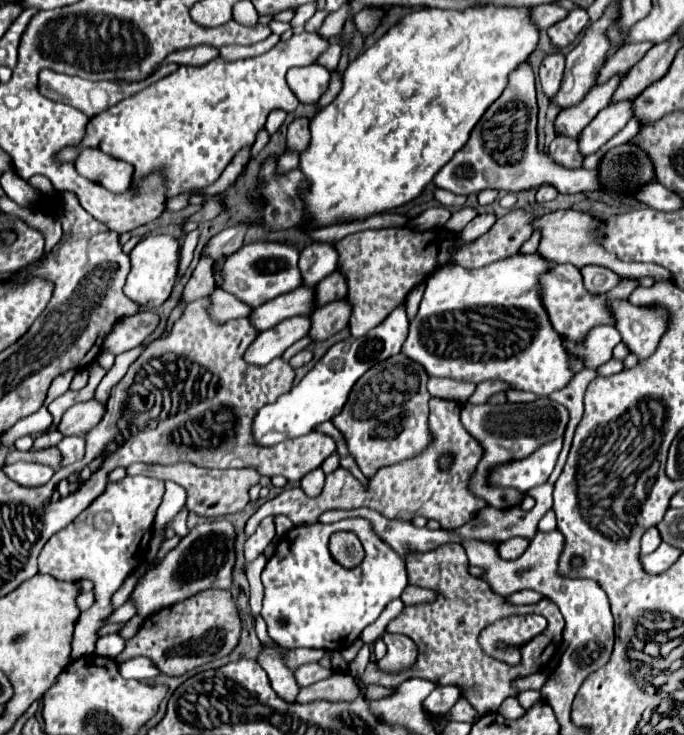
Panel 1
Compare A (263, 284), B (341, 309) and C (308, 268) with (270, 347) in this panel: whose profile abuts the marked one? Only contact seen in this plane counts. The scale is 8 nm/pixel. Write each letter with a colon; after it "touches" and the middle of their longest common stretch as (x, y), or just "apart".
A: apart
B: touches (310, 325)
C: apart

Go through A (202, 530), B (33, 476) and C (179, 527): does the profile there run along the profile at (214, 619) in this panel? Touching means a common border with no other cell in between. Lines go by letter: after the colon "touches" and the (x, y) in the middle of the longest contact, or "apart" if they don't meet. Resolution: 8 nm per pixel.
A: touches (187, 598)
B: apart
C: apart

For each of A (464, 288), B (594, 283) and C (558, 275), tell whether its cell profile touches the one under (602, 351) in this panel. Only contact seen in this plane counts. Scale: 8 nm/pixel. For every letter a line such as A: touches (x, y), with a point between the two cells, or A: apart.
A: touches (563, 346)
B: apart
C: touches (586, 333)

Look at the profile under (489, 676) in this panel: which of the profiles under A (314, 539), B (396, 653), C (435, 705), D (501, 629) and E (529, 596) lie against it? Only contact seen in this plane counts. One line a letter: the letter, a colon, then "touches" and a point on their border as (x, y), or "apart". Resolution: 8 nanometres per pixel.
A: touches (406, 570)
B: touches (415, 658)
C: touches (452, 685)
D: touches (521, 646)
E: touches (523, 604)

